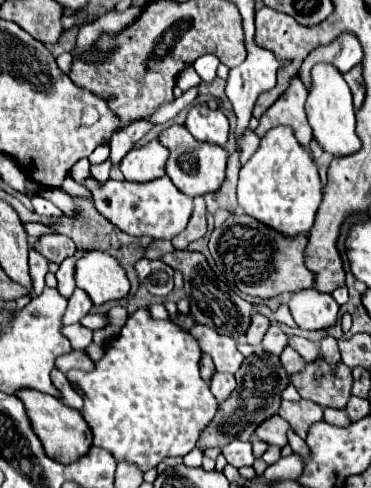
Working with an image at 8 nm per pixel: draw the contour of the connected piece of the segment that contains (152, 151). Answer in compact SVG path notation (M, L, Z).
M153 139L143 147L131 149L121 161L121 171L127 181L139 181L139 183L153 181L165 175L167 159L169 149L165 149L159 143L159 139Z

